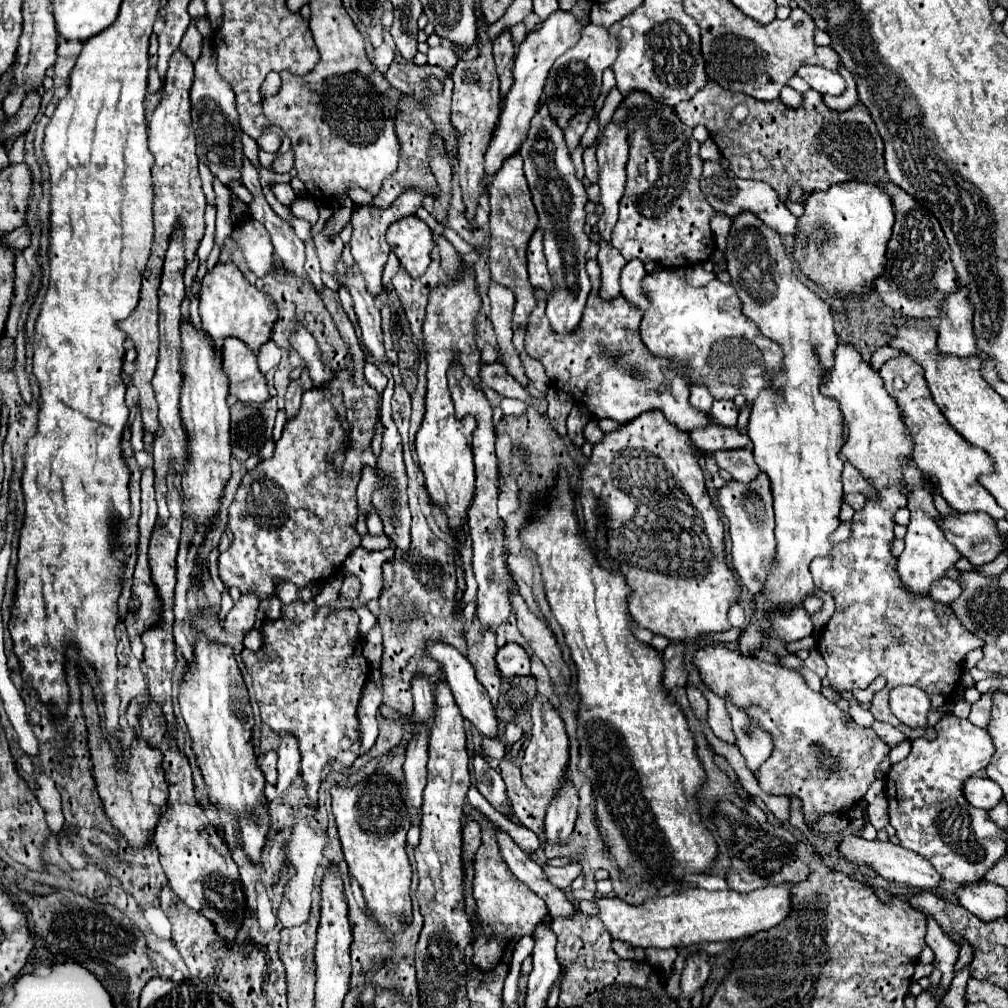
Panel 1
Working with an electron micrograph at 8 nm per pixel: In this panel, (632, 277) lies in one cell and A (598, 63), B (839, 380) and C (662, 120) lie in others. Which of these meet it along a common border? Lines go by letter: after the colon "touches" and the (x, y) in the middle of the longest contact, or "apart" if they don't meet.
A: apart
B: apart
C: touches (637, 259)

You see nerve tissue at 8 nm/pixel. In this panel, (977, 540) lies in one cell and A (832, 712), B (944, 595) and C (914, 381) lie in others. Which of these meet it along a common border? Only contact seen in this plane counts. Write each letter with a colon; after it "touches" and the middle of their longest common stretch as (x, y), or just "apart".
A: apart
B: apart
C: touches (976, 511)

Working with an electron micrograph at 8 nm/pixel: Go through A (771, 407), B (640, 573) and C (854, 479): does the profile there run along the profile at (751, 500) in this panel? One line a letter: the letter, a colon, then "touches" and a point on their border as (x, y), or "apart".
A: touches (774, 528)
B: touches (737, 578)
C: apart

